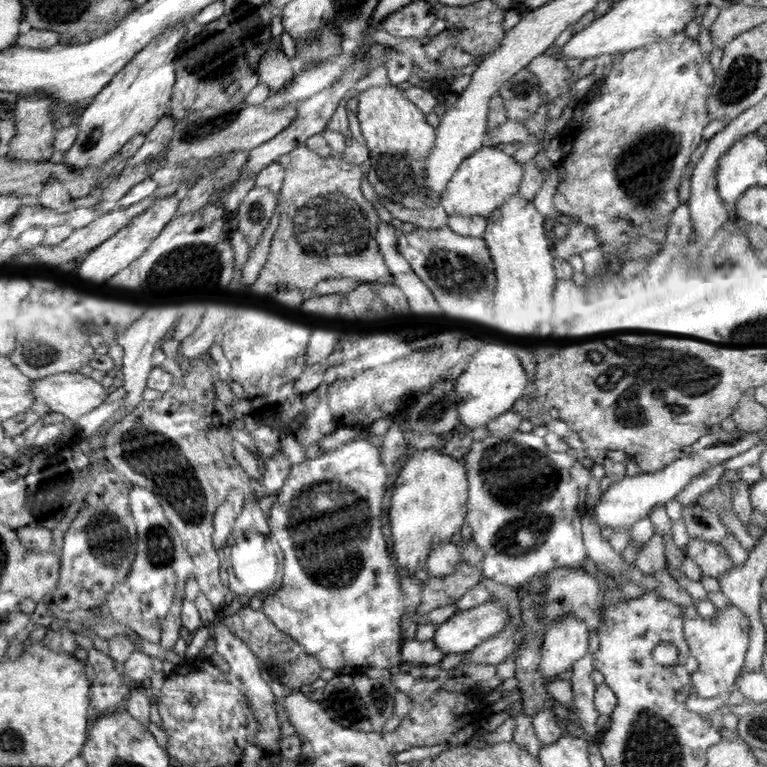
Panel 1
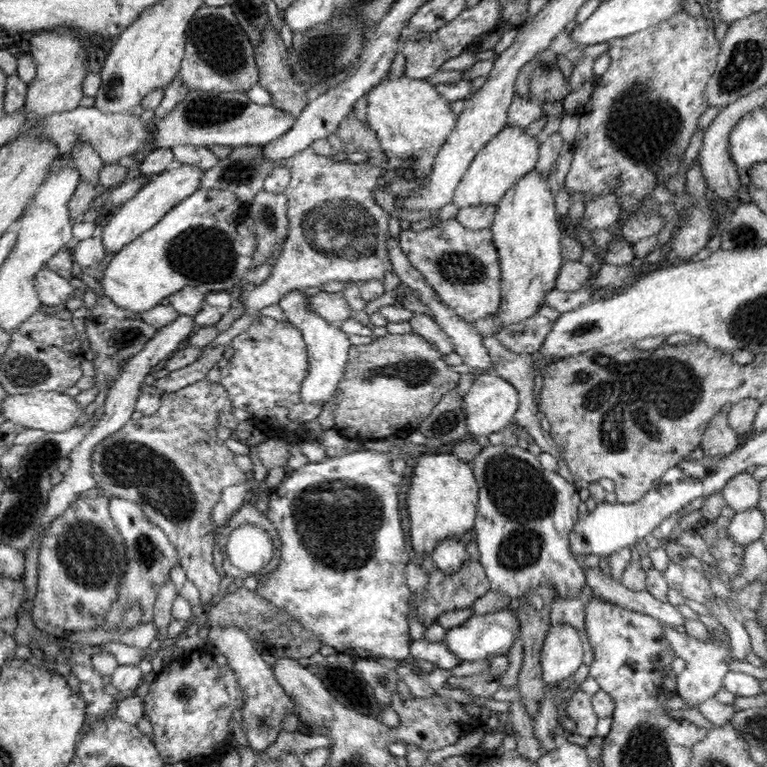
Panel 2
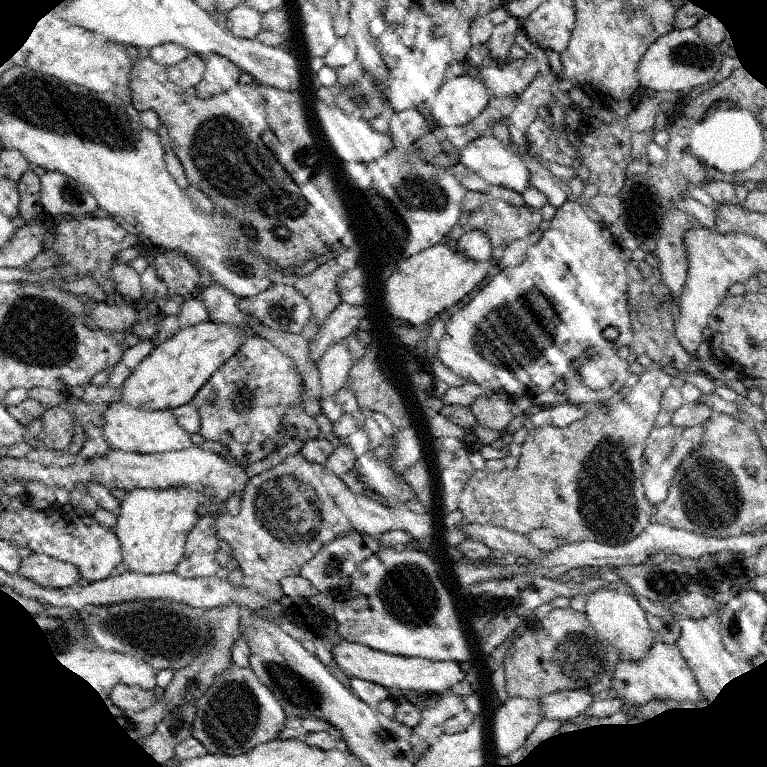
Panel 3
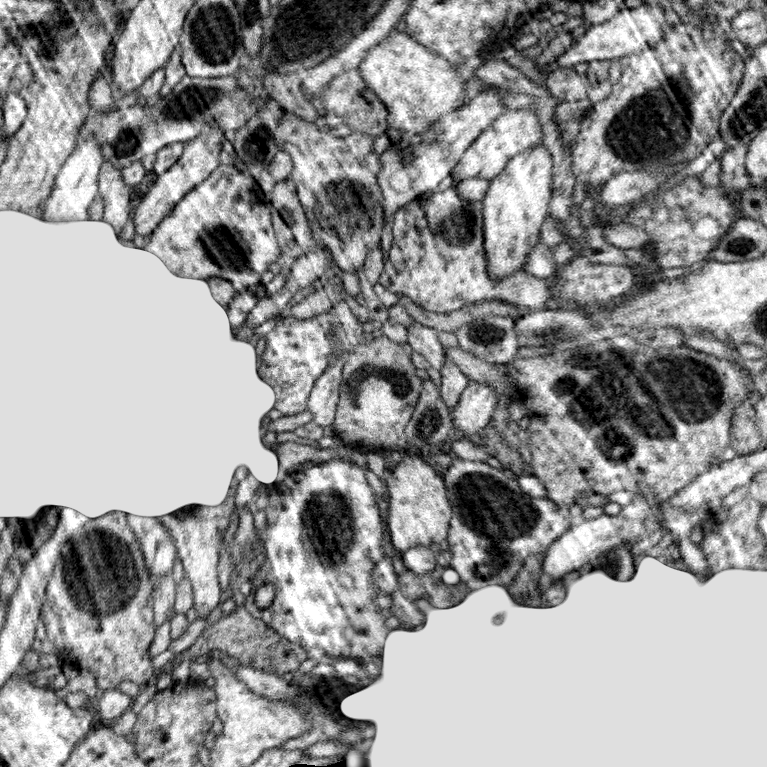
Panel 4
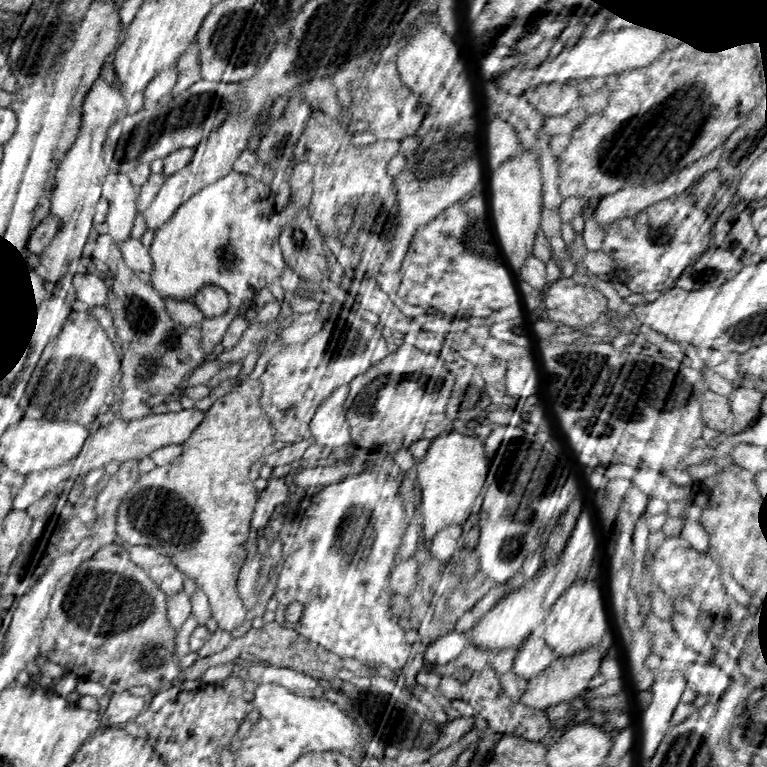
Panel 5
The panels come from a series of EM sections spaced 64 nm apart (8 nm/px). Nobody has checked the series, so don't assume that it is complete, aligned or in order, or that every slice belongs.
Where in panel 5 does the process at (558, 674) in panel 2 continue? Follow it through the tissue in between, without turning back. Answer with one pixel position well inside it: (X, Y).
(577, 621)

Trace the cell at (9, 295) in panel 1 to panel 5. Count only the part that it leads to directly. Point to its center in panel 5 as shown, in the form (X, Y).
(78, 184)

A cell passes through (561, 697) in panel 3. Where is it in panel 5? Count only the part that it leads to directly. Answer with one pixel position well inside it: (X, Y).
(46, 321)

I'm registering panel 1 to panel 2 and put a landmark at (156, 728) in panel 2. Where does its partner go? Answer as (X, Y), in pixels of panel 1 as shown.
(164, 728)

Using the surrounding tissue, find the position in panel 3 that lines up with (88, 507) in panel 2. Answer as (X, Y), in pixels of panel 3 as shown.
(677, 517)

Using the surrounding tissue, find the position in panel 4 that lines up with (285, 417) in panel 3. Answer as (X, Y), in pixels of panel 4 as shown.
(410, 272)

